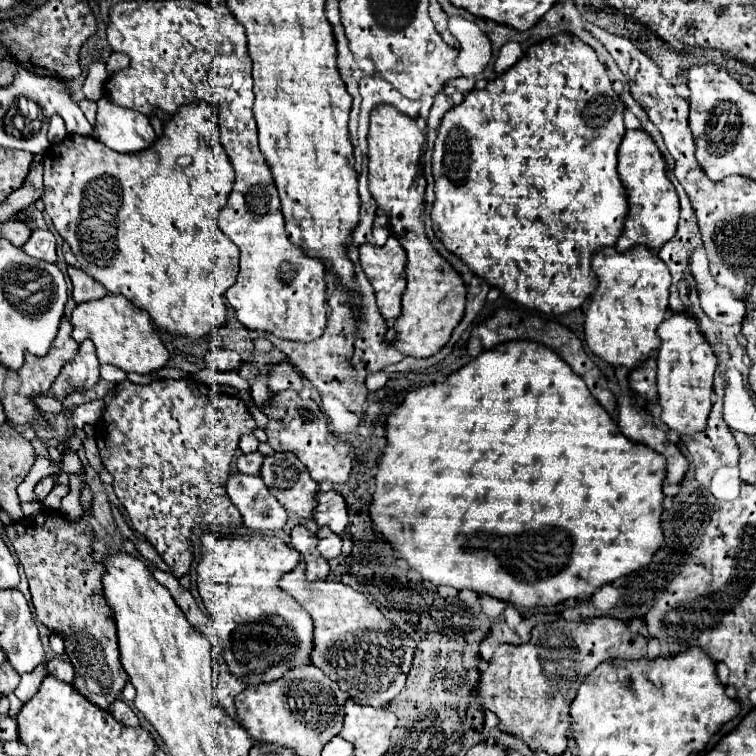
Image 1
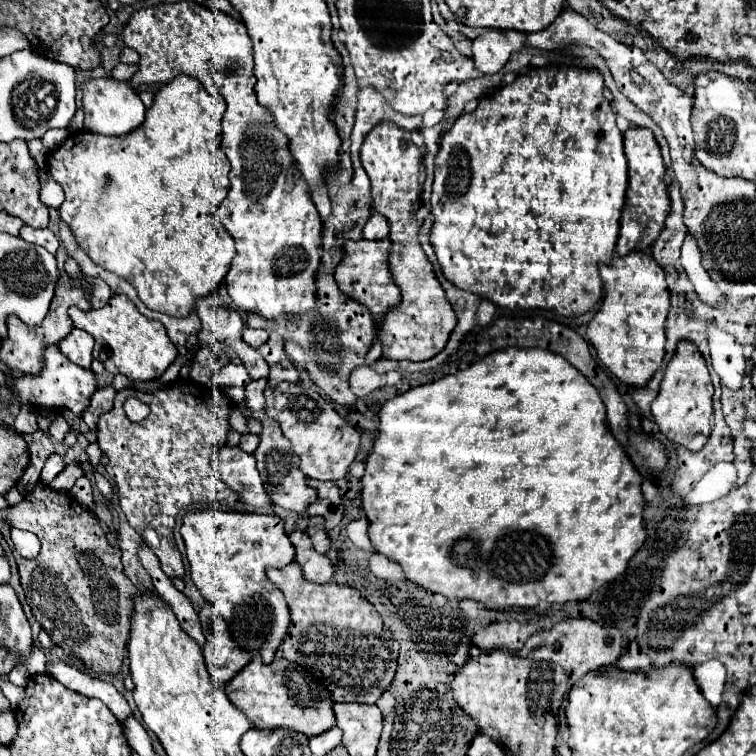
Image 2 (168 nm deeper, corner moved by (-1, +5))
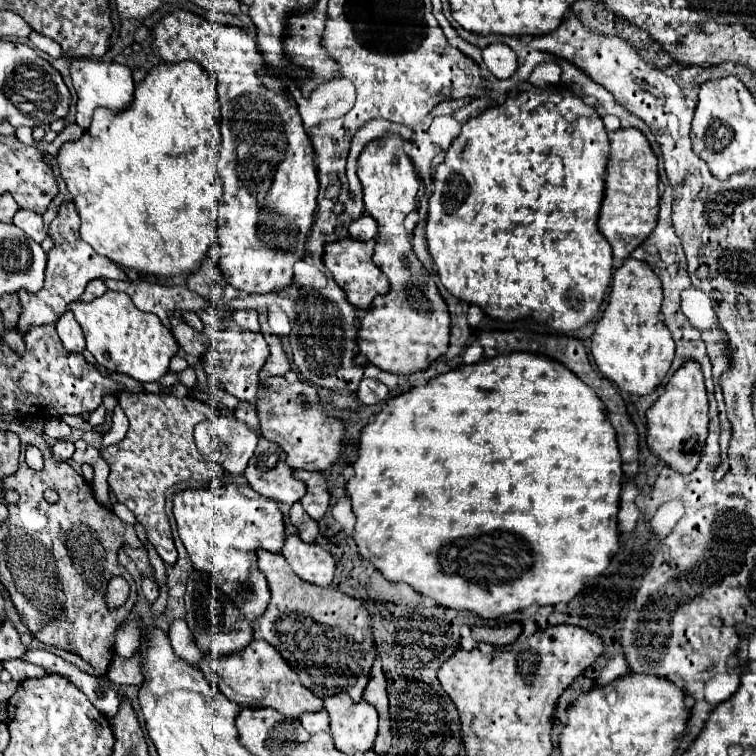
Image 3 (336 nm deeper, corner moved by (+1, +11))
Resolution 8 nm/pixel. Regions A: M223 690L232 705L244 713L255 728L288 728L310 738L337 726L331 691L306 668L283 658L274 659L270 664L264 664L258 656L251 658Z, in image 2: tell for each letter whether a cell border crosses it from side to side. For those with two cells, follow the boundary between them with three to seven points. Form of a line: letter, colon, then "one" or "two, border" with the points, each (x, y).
A: one

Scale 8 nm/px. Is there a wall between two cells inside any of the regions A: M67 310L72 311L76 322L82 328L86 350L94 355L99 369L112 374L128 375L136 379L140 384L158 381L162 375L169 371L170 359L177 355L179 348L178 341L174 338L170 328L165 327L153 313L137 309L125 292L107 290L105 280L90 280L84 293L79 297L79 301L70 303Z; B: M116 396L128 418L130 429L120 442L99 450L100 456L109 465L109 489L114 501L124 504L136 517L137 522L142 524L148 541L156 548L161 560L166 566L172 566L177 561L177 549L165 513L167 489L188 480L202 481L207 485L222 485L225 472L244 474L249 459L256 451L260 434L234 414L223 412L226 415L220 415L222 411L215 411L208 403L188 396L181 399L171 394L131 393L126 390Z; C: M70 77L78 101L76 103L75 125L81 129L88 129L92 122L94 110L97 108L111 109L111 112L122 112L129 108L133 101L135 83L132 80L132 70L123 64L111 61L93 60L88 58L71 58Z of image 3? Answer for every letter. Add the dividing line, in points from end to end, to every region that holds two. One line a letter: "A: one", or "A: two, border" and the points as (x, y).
A: two, border (106, 289), (100, 296), (96, 296), (89, 301), (79, 300)
B: two, border (216, 411), (210, 418), (200, 421), (193, 428), (193, 438), (198, 451), (225, 471)
C: one

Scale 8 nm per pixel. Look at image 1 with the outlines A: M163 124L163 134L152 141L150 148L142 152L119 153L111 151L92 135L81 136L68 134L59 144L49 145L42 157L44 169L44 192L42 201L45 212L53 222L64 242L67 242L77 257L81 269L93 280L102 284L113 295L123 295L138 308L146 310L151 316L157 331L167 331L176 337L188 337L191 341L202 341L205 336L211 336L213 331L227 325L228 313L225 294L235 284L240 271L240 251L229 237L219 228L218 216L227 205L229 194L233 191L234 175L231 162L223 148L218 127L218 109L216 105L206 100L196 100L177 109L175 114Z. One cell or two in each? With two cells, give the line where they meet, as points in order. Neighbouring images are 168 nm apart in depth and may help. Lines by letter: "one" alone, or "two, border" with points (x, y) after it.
A: one

